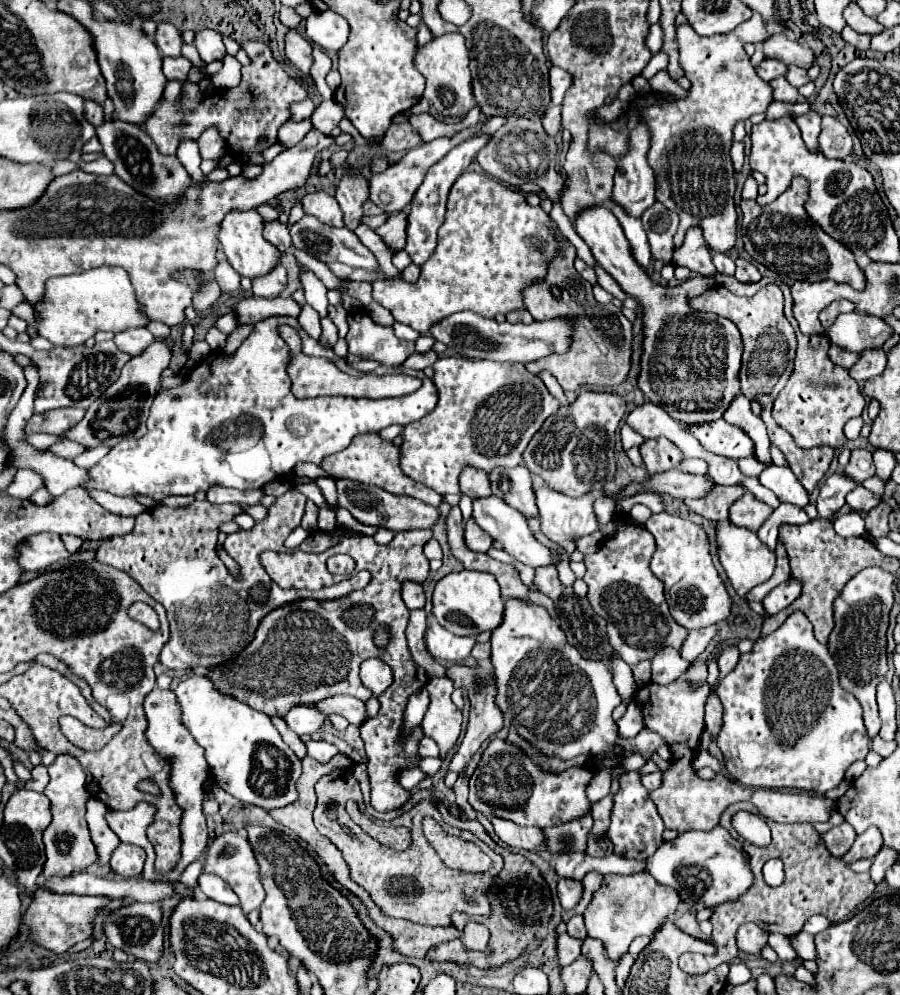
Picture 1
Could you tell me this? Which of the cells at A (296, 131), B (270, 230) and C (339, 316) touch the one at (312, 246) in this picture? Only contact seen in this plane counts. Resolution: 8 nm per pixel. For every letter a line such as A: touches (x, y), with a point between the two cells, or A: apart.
A: apart
B: touches (290, 237)
C: apart

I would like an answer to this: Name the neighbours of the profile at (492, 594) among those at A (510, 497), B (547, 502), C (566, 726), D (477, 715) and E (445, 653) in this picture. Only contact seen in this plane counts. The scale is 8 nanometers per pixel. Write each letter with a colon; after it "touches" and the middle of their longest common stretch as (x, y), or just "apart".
A: apart
B: apart
C: touches (501, 617)
D: apart
E: touches (451, 631)

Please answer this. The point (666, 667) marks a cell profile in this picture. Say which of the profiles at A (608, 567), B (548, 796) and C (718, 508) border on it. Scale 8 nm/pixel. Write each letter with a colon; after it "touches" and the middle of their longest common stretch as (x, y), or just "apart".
A: touches (665, 647)
B: apart
C: apart

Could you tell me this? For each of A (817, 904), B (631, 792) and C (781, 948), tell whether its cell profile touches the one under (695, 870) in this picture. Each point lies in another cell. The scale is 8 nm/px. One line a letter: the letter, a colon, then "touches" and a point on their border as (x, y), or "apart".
A: touches (750, 871)
B: touches (655, 851)
C: apart

